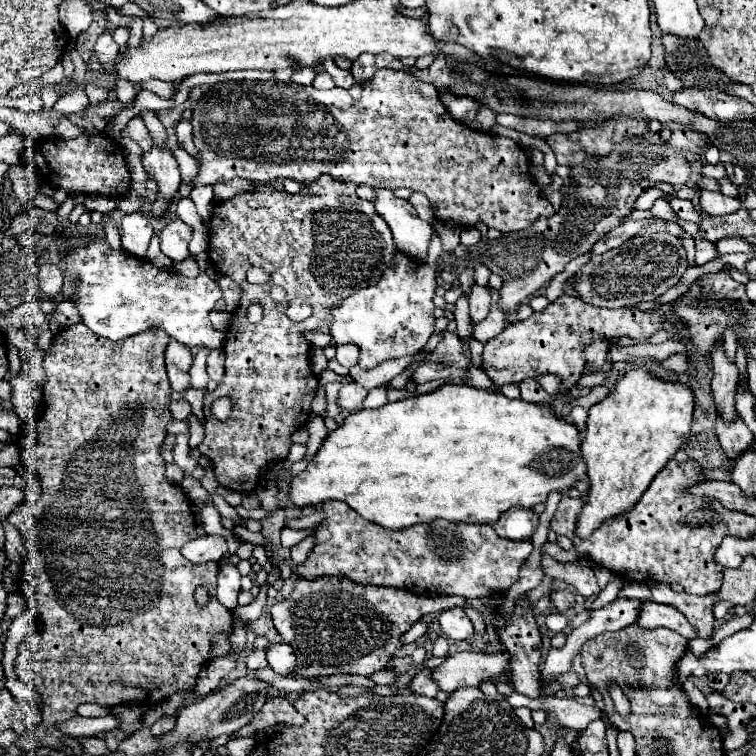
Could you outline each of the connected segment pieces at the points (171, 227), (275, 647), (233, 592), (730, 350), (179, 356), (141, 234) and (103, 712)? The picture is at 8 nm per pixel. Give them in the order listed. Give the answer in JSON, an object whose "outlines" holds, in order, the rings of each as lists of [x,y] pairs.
{"outlines":[[[[174,218],[172,222],[168,222],[160,232],[162,252],[168,258],[172,258],[174,262],[184,260],[190,254],[188,252],[190,240],[192,240],[192,228],[188,224],[184,224],[180,218]]],[[[270,644],[268,646],[268,662],[274,672],[280,676],[296,674],[296,652],[290,644]]],[[[220,564],[220,574],[218,574],[218,594],[216,594],[216,598],[218,598],[228,610],[234,610],[234,606],[238,604],[238,602],[236,602],[238,592],[240,592],[240,572],[238,572],[236,566],[232,566],[232,564]]],[[[728,328],[726,332],[724,332],[724,348],[726,350],[726,355],[728,355],[728,359],[732,362],[735,361],[735,354],[737,348],[737,338],[736,335]]],[[[170,340],[166,348],[166,370],[174,392],[184,392],[190,386],[190,374],[188,374],[190,364],[192,364],[190,350],[180,342]]],[[[140,212],[136,214],[126,214],[120,224],[122,230],[122,246],[128,254],[136,258],[146,258],[146,250],[150,244],[150,238],[154,236],[152,226],[148,218]]],[[[82,704],[80,706],[80,716],[108,716],[108,708],[102,708],[102,706],[96,706],[96,704]]]]}

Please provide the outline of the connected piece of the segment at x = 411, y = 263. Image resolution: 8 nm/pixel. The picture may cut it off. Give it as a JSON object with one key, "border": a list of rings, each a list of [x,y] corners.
{"border":[[[398,252],[394,256],[394,264],[384,272],[382,280],[376,286],[368,286],[354,292],[338,308],[332,310],[334,322],[330,334],[338,344],[356,344],[360,348],[358,366],[362,370],[372,370],[384,360],[414,356],[424,348],[426,340],[434,332],[434,302],[432,302],[434,290],[436,290],[436,264],[416,262],[410,256]]]}

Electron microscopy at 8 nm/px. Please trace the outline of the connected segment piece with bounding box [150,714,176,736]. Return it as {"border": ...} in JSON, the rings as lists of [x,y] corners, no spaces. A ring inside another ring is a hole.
{"border":[[[160,716],[156,722],[154,722],[154,726],[150,728],[152,730],[152,734],[164,734],[164,732],[170,732],[172,728],[174,728],[174,722],[176,722],[176,718],[174,716]]]}

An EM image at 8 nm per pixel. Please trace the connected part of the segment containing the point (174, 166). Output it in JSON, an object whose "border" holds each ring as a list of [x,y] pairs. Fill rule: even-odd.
{"border":[[[152,140],[152,148],[142,152],[142,166],[146,168],[150,178],[154,178],[160,186],[160,194],[158,194],[156,202],[150,204],[150,212],[160,216],[166,212],[166,206],[174,200],[174,196],[180,188],[180,182],[182,182],[178,162],[172,156],[168,146],[158,146]]]}

